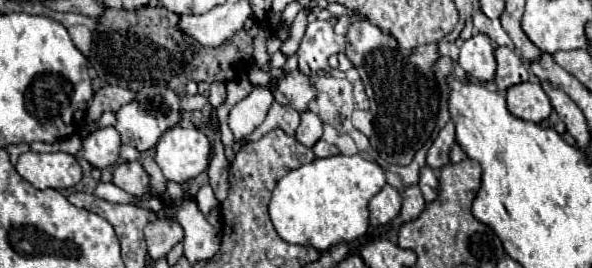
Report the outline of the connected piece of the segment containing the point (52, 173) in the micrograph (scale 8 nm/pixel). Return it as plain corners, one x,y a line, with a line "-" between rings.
33,153
19,155
17,173
37,189
67,189
81,181
81,165
69,153

